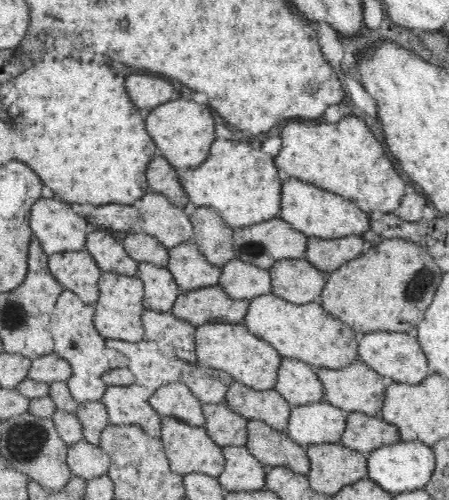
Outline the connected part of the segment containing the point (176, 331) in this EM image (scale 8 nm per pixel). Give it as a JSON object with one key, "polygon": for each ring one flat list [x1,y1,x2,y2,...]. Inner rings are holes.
{"polygon":[[146,309,142,313,142,325,147,339,164,339,174,347,180,360,190,364,198,363,194,344,196,326,177,318,173,313]]}

